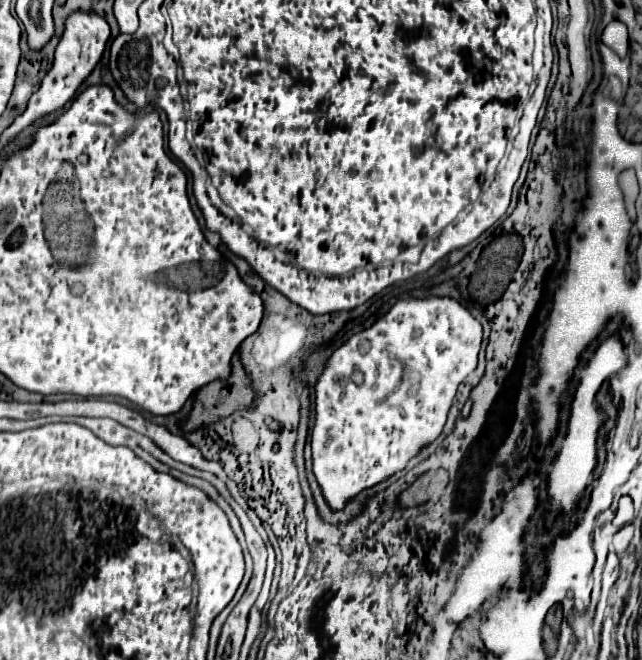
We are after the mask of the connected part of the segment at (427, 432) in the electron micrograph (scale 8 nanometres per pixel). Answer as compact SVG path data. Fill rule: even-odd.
M447 296L411 300L405 298L395 302L387 314L375 320L373 326L353 334L327 358L327 364L315 384L315 424L311 432L311 454L313 474L321 486L325 502L333 512L341 512L343 506L359 492L369 490L401 472L411 458L415 458L425 446L441 436L459 384L477 368L481 342L481 322L457 300ZM381 356L395 356L399 360L390 360L390 367L388 364L387 368L379 366L377 377L377 360ZM400 360L405 360L405 364L411 364L411 368L421 374L419 388L413 396L408 396L410 383L404 381L404 365ZM375 384L385 402L375 400Z

